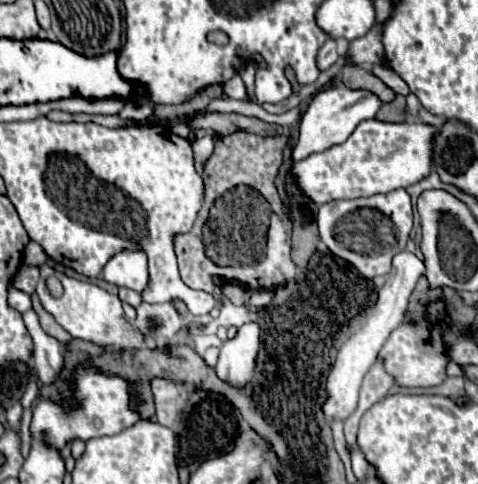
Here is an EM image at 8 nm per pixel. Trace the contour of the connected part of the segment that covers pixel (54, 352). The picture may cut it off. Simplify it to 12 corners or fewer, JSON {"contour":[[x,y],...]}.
{"contour":[[33,310],[23,322],[33,340],[33,366],[45,384],[63,366],[61,344]]}

